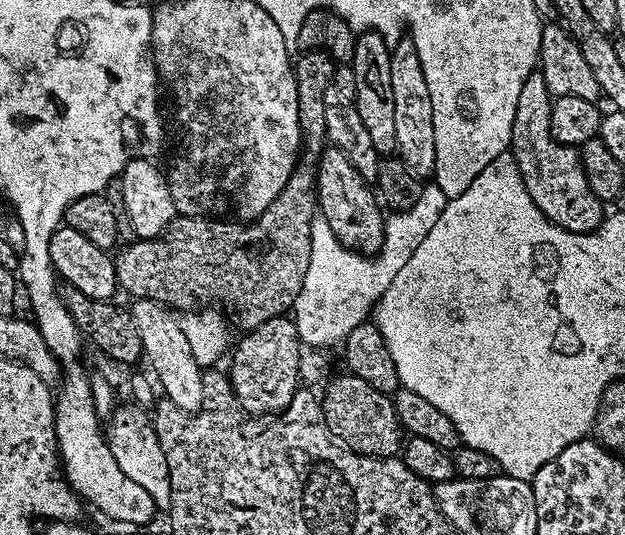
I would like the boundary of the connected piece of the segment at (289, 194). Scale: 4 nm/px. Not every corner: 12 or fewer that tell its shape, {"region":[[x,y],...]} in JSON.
{"region":[[325,50],[292,67],[302,146],[249,226],[178,214],[113,257],[130,298],[291,311],[328,147]]}

